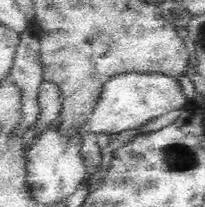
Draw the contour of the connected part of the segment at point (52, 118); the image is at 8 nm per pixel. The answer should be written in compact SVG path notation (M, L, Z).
M43 79L38 88L40 116L35 123L35 136L43 129L57 125L62 112L62 90L56 82Z

